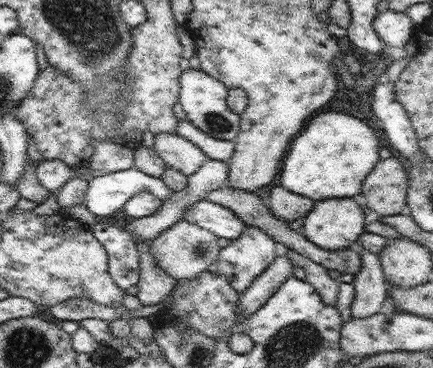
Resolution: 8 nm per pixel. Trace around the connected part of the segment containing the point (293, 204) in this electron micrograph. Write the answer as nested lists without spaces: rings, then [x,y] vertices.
[[[281,186],[271,190],[269,201],[270,211],[287,223],[298,218],[306,218],[315,204],[311,199],[290,192]]]

